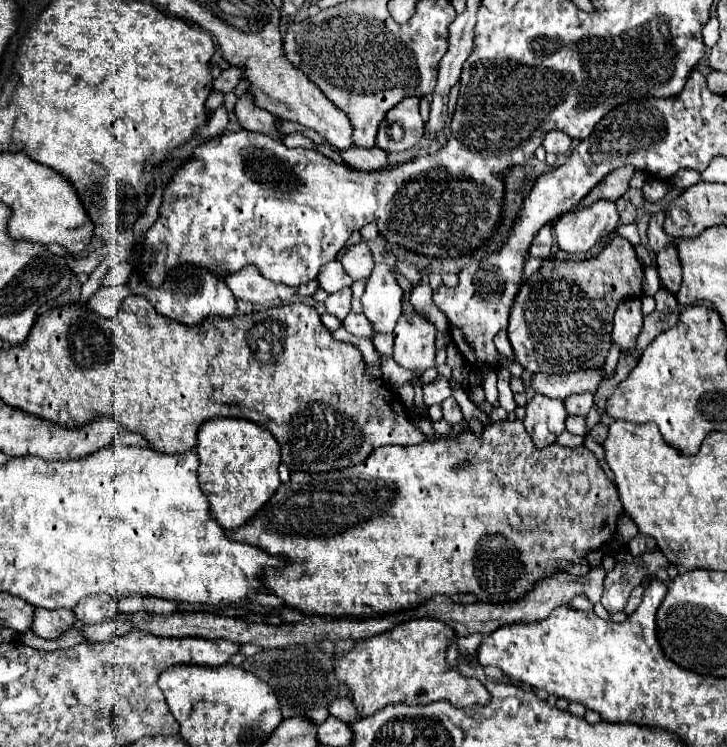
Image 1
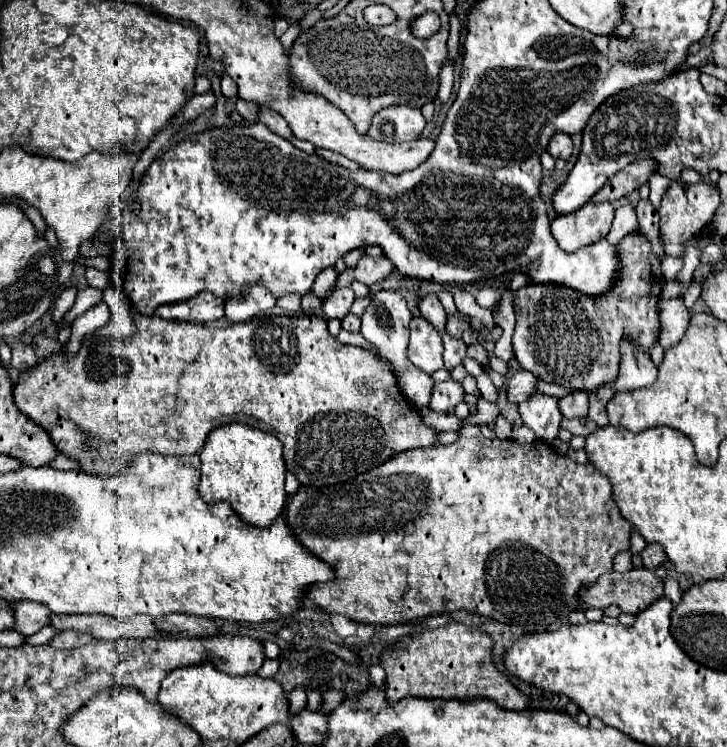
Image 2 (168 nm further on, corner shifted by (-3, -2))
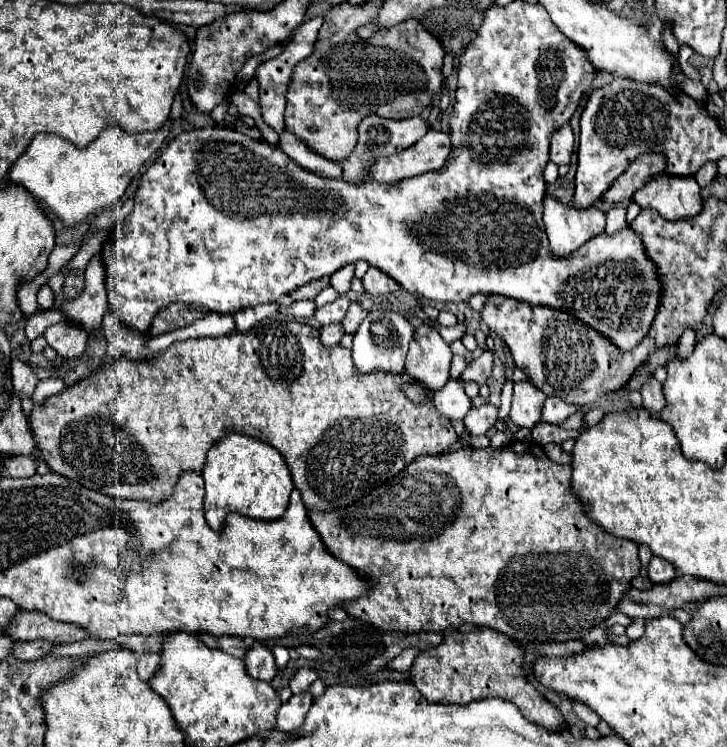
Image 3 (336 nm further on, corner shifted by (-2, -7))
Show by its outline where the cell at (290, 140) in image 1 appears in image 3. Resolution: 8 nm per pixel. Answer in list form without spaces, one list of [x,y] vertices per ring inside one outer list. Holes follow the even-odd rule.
[[[236,93],[236,95],[232,97],[232,103],[238,107],[238,113],[240,113],[240,115],[250,115],[250,117],[256,121],[256,127],[258,127],[262,133],[268,133],[268,135],[266,135],[266,141],[276,143],[278,135],[264,123],[262,113],[260,113],[260,103],[252,101],[246,93]]]

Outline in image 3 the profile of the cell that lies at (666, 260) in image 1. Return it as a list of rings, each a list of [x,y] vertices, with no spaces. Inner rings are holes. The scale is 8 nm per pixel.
[[[660,173],[634,193],[634,201],[656,209],[664,219],[690,219],[704,207],[700,191],[702,189],[694,177]]]

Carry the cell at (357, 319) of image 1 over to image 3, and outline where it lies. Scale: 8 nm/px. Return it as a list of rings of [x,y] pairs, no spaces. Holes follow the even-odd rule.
[[[352,303],[350,309],[348,309],[348,313],[346,313],[346,317],[342,319],[344,331],[346,331],[346,333],[354,333],[356,327],[362,323],[362,319],[364,319],[366,315],[368,315],[368,313],[366,313],[364,309],[360,309],[358,303]]]

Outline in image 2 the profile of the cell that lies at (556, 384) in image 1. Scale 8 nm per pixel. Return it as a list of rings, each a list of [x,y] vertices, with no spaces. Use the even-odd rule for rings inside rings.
[[[519,370],[509,382],[507,382],[507,400],[513,404],[521,404],[525,402],[525,398],[529,398],[535,392],[535,376]]]

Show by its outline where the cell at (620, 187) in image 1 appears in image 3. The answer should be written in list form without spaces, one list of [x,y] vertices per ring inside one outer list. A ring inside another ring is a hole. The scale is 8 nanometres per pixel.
[[[656,153],[640,155],[638,159],[634,159],[628,171],[624,171],[624,175],[620,175],[620,179],[616,179],[616,183],[602,195],[602,201],[622,203],[626,199],[632,199],[632,195],[640,187],[644,187],[644,183],[650,183],[650,179],[656,173],[662,173],[664,169],[666,169],[664,155],[656,155]]]

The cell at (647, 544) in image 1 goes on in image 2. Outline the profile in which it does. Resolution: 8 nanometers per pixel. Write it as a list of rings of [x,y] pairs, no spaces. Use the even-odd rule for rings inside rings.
[[[647,544],[647,548],[643,550],[641,556],[643,556],[643,564],[647,570],[655,570],[667,562],[665,550],[659,544]]]

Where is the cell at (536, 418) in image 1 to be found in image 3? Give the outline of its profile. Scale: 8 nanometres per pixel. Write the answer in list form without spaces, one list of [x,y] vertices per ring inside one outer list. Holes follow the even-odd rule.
[[[514,383],[512,395],[512,411],[510,419],[516,427],[532,429],[536,423],[542,421],[542,407],[546,395],[530,383]]]

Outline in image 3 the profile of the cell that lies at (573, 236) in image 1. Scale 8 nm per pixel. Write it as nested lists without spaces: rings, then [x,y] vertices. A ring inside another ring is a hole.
[[[546,195],[544,227],[552,253],[556,257],[566,257],[592,237],[604,233],[606,215],[596,207],[574,209],[570,205],[562,205]]]

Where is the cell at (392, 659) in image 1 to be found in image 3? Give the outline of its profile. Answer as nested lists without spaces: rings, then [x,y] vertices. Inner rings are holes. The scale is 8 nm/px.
[[[472,627],[464,633],[454,631],[448,633],[448,641],[442,641],[442,645],[422,649],[408,671],[408,681],[416,685],[430,703],[464,705],[474,699],[500,697],[514,703],[528,721],[540,727],[558,731],[564,725],[558,709],[526,681],[526,673],[522,671],[522,649],[508,635],[488,627]]]

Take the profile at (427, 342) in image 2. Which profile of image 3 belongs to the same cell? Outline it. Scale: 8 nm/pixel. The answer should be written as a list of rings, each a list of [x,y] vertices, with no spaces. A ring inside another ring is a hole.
[[[426,323],[418,325],[406,357],[406,373],[424,381],[432,391],[438,391],[450,377],[450,359],[450,345],[440,337],[440,333]]]

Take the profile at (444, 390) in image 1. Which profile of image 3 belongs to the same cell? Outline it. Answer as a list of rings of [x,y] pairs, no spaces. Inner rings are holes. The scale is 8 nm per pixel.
[[[450,379],[440,391],[434,393],[434,405],[440,415],[448,419],[462,421],[468,409],[472,407],[470,399],[464,393],[464,385],[458,379]]]

